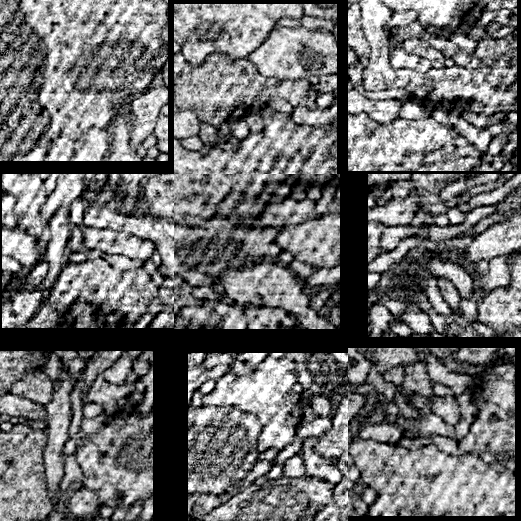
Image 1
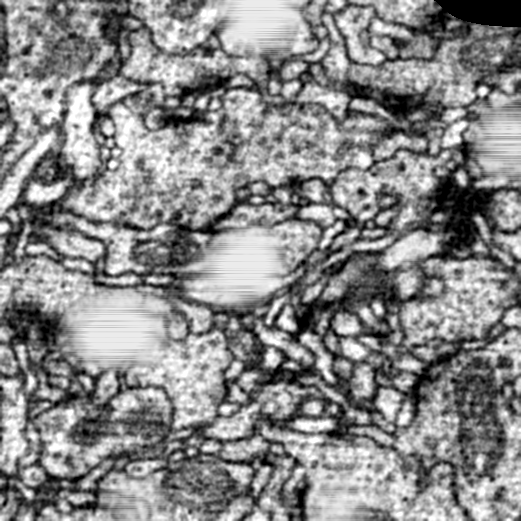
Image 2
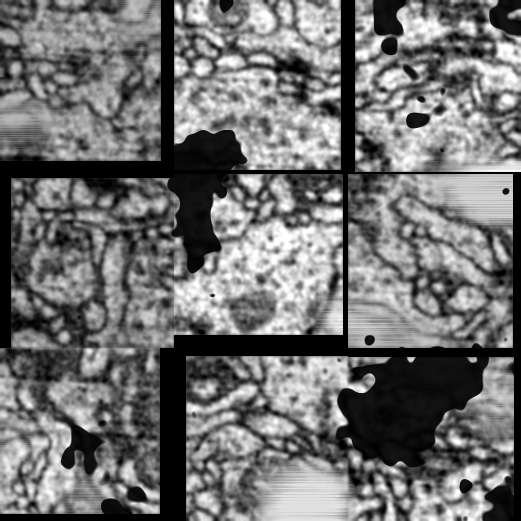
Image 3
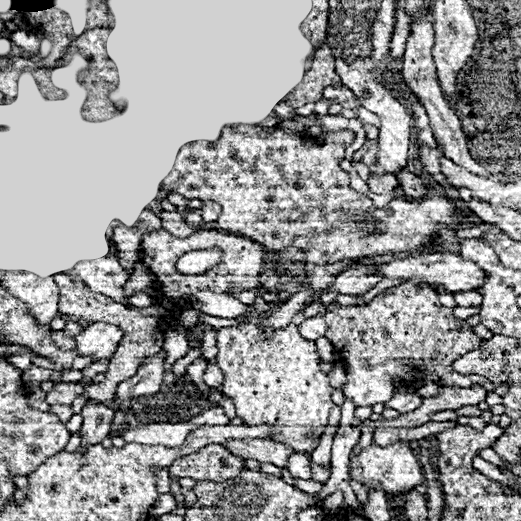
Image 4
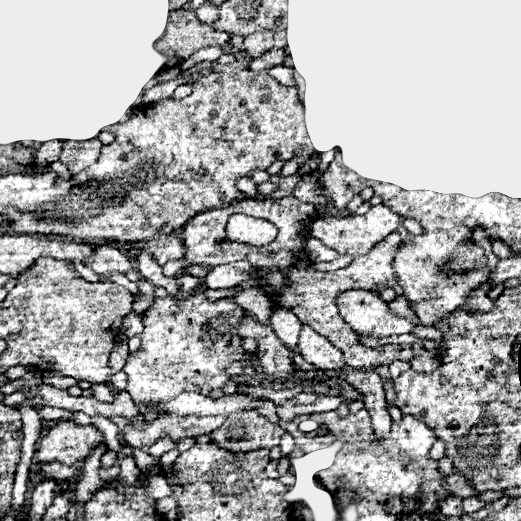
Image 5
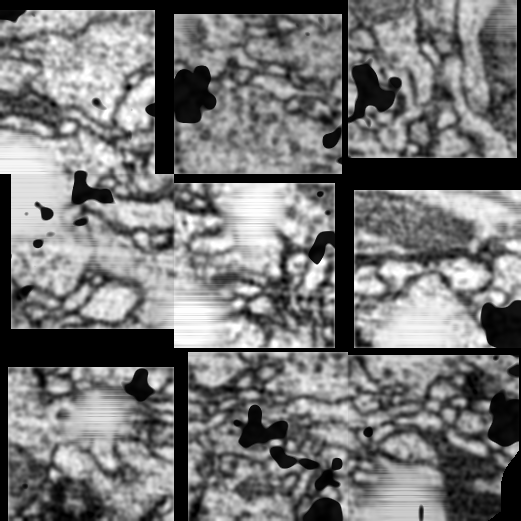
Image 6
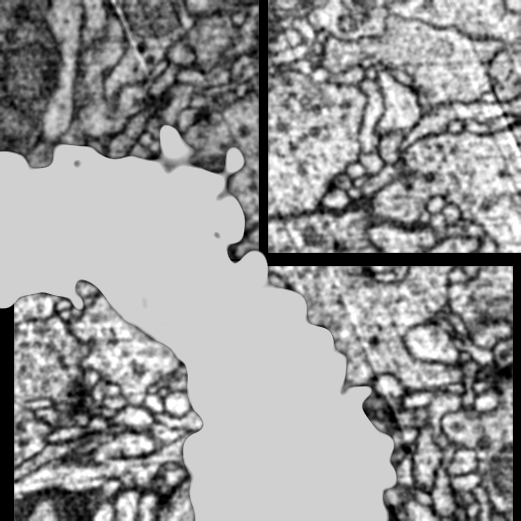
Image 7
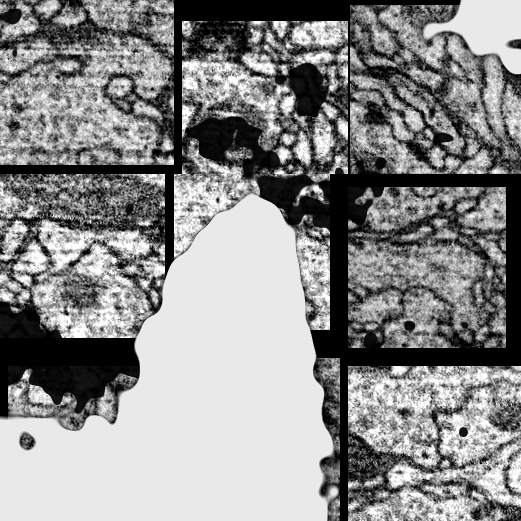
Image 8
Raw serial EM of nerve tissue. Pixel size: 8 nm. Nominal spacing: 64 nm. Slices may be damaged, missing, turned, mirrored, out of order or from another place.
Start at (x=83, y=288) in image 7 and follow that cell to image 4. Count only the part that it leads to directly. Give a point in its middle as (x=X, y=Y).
(x=470, y=299)

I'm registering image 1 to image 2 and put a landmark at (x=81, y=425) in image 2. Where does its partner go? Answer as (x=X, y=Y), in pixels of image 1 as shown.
(x=125, y=450)

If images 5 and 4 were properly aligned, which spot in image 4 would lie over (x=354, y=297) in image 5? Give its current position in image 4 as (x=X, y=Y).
(x=101, y=333)

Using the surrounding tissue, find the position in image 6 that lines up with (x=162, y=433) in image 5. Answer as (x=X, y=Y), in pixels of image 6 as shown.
(x=329, y=438)

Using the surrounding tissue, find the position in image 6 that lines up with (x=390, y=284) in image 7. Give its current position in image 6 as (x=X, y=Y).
(x=148, y=245)

